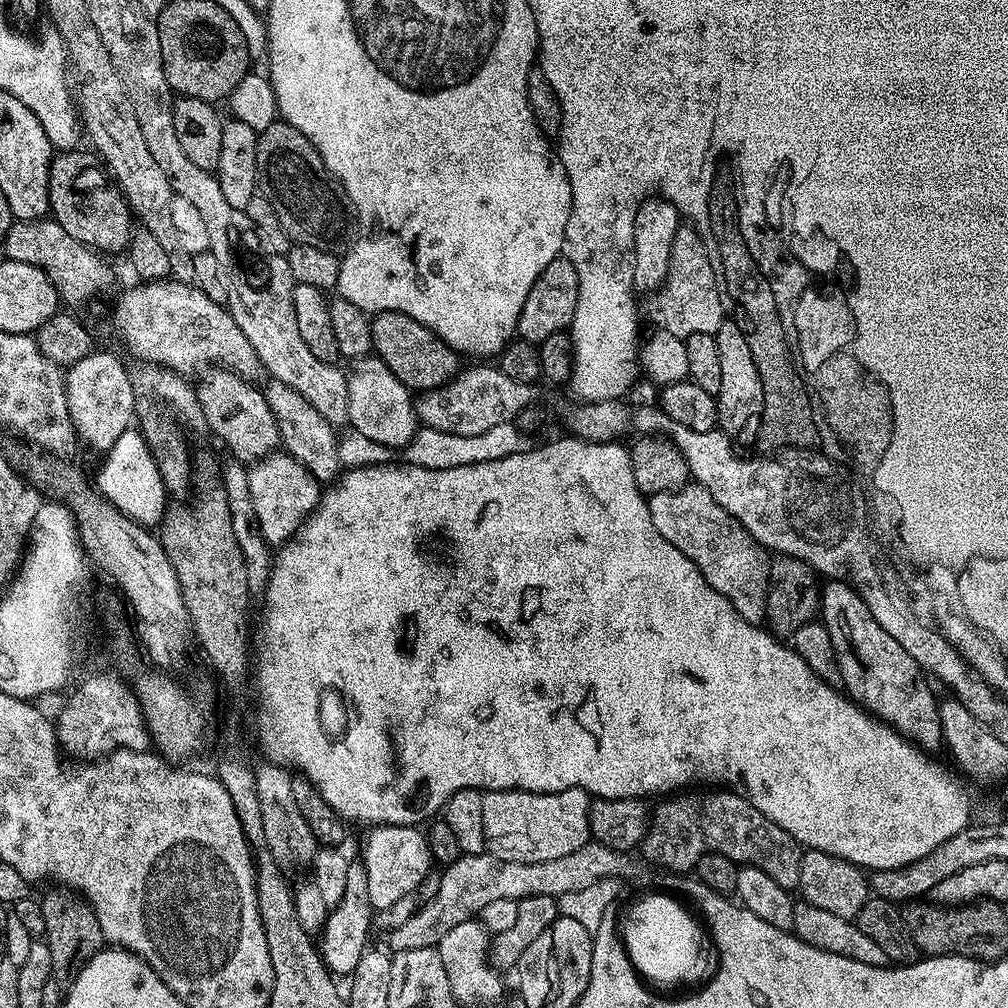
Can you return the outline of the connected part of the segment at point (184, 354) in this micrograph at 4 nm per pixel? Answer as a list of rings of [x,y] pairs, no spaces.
[[[175,278],[136,282],[133,285],[133,288],[126,289],[117,298],[116,309],[112,312],[112,324],[136,360],[148,360],[151,364],[160,364],[181,374],[196,371],[199,373],[209,366],[226,368],[245,378],[251,377],[251,372],[261,371],[262,365],[258,354],[254,346],[250,346],[250,338],[246,338],[238,322],[234,322],[232,313],[225,305],[210,302],[210,298],[206,298],[206,294],[202,294],[200,288]]]

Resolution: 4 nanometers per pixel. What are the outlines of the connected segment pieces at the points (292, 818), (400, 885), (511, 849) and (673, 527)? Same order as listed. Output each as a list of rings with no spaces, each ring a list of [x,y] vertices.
[[[257,763],[254,768],[258,786],[258,806],[262,806],[263,847],[278,862],[293,860],[296,864],[311,865],[318,845],[314,834],[310,834],[310,826],[306,826],[306,818],[302,818],[302,810],[298,810],[298,792],[297,789],[292,789],[293,773],[283,764],[263,763]]]
[[[381,824],[373,827],[364,844],[364,867],[362,873],[366,878],[366,890],[370,896],[373,909],[394,906],[398,898],[419,889],[422,878],[432,867],[434,861],[428,849],[427,835],[419,827],[407,824]]]
[[[507,788],[497,792],[484,792],[484,797],[482,798],[482,834],[484,835],[484,846],[487,855],[497,856],[506,862],[550,862],[550,858],[566,858],[566,854],[570,854],[584,844],[589,843],[592,835],[590,830],[590,810],[593,803],[593,797],[589,796],[588,792],[581,788],[571,788],[561,792],[523,792],[517,788]]]
[[[689,482],[676,492],[649,496],[647,502],[650,514],[654,518],[654,526],[658,526],[658,534],[662,534],[666,542],[678,546],[678,550],[682,550],[682,554],[686,554],[686,558],[690,558],[690,562],[698,566],[706,582],[714,586],[714,590],[718,590],[718,594],[722,594],[722,598],[726,598],[730,606],[734,606],[734,610],[742,614],[742,618],[746,618],[746,622],[763,625],[768,614],[768,585],[772,583],[772,560],[768,549],[763,548],[744,529],[742,522],[726,514],[726,510],[722,510],[722,506],[714,502],[712,495],[695,482]]]

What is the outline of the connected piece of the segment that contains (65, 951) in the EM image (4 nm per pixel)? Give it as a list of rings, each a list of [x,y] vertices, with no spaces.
[[[52,886],[45,896],[39,897],[46,943],[50,950],[50,962],[52,974],[57,984],[61,986],[71,985],[77,974],[105,947],[106,941],[102,930],[98,926],[98,918],[94,910],[83,896],[63,887]]]

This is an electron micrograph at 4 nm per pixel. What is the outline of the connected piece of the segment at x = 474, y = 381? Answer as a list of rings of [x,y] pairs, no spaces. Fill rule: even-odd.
[[[497,365],[467,368],[461,369],[449,384],[432,388],[415,399],[417,421],[423,427],[470,437],[484,434],[493,426],[513,423],[522,410],[535,403],[535,387],[514,381]]]

